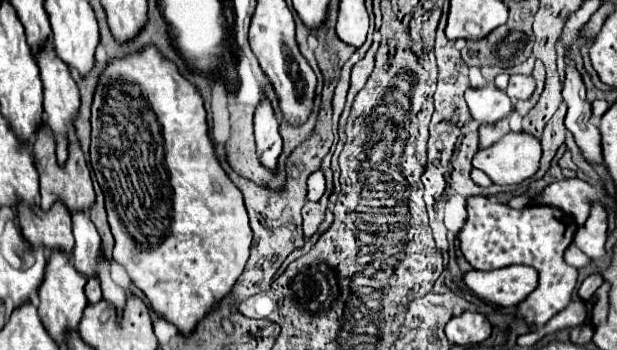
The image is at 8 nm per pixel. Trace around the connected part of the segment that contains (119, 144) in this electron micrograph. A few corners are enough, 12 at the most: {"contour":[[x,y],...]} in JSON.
{"contour":[[113,58],[91,166],[115,262],[189,334],[249,258],[197,86]]}

